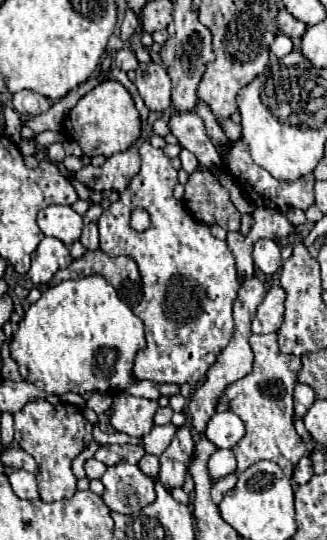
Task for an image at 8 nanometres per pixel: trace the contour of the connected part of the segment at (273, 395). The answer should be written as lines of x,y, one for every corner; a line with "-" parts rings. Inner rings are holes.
276,333
252,335
250,347
254,351
254,371
250,375
246,375
244,379
228,385
226,393
220,399
222,403
228,403
230,411
236,413
246,425
246,435
232,449
236,455
236,461
238,461
236,471
242,473
256,461
266,459
266,461
274,461
276,465
280,465
280,469
286,473
286,477
290,477
298,459
308,455
308,449
302,443
302,439
296,433
294,423
292,423
292,417
294,417
292,391
298,381
298,371
300,371
302,363
300,363
300,357
280,353

